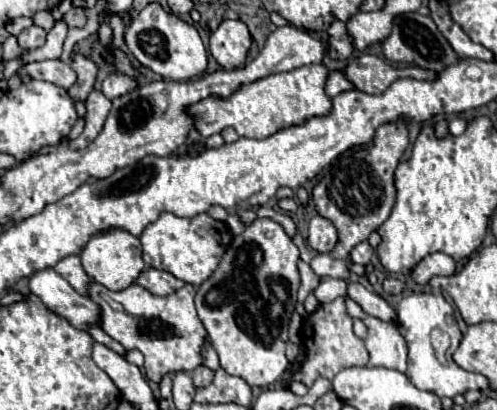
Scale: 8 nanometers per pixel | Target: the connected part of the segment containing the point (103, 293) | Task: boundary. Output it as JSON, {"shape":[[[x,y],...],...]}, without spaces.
{"shape":[[[98,282],[90,284],[90,298],[102,308],[102,330],[118,340],[124,348],[140,350],[144,354],[146,378],[156,384],[160,384],[162,376],[166,374],[192,372],[202,364],[200,350],[206,338],[206,330],[196,316],[194,292],[196,288],[186,284],[178,292],[160,298],[138,284],[132,284],[120,292],[112,292]]]}

